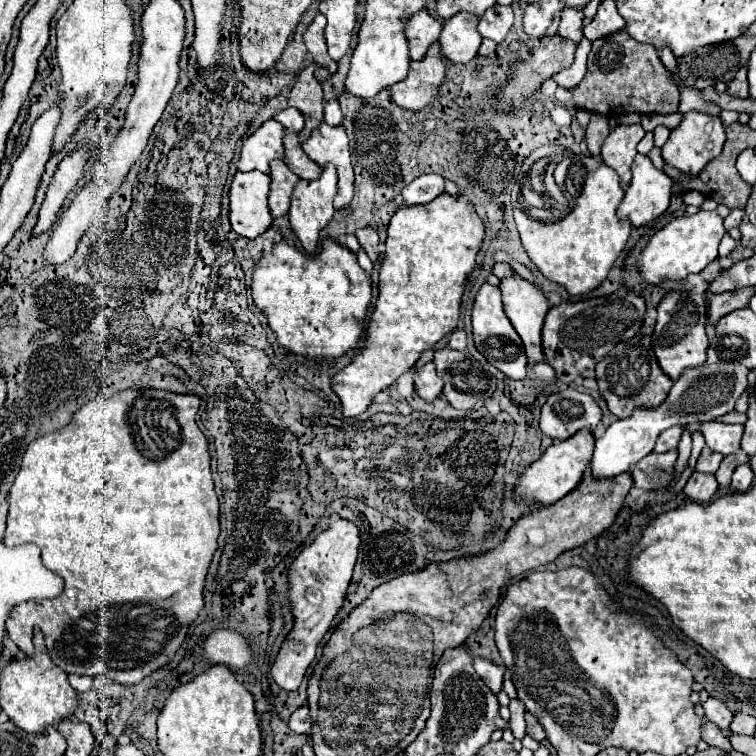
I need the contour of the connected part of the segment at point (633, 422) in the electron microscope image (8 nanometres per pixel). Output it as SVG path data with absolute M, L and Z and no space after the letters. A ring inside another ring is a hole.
M721 361L713 365L703 363L693 369L685 369L681 377L673 383L671 391L667 393L661 405L635 407L631 417L619 419L605 429L605 433L595 443L595 453L591 459L593 475L605 479L605 477L615 477L619 473L631 471L639 459L643 459L653 451L659 433L669 427L701 425L707 421L717 421L723 415L731 413L737 399L747 389L747 373L749 373L747 367L731 361Z

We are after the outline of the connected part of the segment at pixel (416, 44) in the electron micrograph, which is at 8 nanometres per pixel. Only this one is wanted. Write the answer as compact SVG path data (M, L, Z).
M421 9L415 15L411 15L411 19L405 23L409 57L413 61L423 59L423 53L427 53L429 45L439 39L439 33L441 33L441 25L427 13L427 9Z

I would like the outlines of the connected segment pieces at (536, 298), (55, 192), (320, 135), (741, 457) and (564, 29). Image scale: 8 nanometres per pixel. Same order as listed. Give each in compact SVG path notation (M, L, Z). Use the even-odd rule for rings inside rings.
M519 275L503 277L499 283L503 295L503 309L515 331L523 339L525 353L529 359L529 369L533 363L543 361L541 349L541 327L549 309L547 299L541 289Z
M79 147L77 151L73 151L69 157L65 157L59 163L59 167L53 175L53 181L47 189L43 207L39 211L39 221L35 225L35 235L41 235L43 231L47 231L55 223L57 211L61 209L65 197L69 195L69 191L73 191L77 181L83 177L83 165L85 165L87 157L89 157L87 149Z
M321 123L313 129L311 137L301 145L303 151L319 165L333 163L339 177L339 193L335 197L335 209L341 209L353 199L353 167L349 159L349 145L343 125L331 127Z
M737 449L735 453L727 455L727 457L721 461L719 471L715 473L719 487L729 487L729 485L731 485L731 475L733 475L733 469L735 469L735 467L739 467L741 463L747 463L747 461L749 461L749 455L747 455L743 449Z
M565 7L561 11L561 25L559 35L565 39L571 39L573 43L579 43L583 37L583 11Z

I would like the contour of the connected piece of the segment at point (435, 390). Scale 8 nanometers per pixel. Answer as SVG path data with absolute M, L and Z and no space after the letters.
M433 361L431 363L425 363L421 369L413 371L413 381L415 381L415 391L425 401L435 401L435 397L443 389L443 379L437 377L435 363Z

